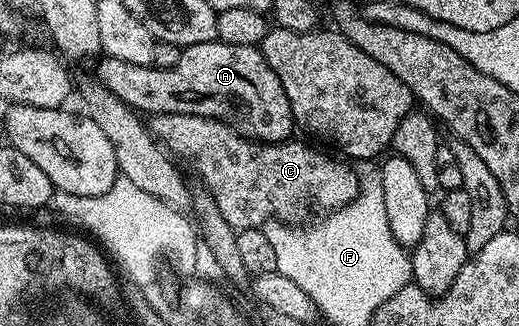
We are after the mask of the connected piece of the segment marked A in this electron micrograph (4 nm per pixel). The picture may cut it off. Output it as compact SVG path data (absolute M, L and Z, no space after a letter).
M194 43L178 52L179 60L172 67L160 65L133 65L131 63L131 99L127 106L136 112L147 111L150 116L161 113L181 113L196 115L206 119L216 119L229 125L246 139L254 139L261 143L281 143L292 138L291 106L289 97L285 97L285 89L281 89L281 81L277 81L277 73L269 69L262 50L249 45L229 45L228 43Z

